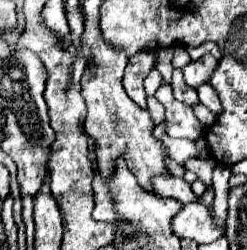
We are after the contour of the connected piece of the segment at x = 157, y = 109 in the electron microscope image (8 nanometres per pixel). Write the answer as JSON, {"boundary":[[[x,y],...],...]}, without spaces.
{"boundary":[[[147,97],[147,109],[149,109],[149,113],[151,113],[151,121],[155,123],[155,125],[159,125],[159,123],[163,123],[163,105],[155,99],[155,97]]]}

